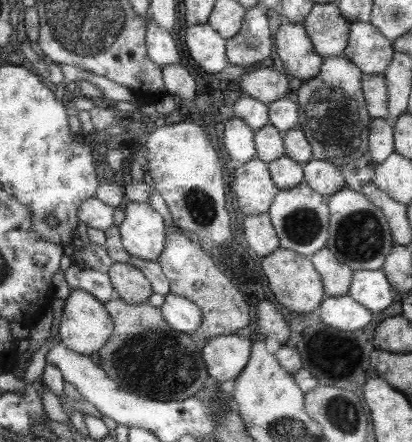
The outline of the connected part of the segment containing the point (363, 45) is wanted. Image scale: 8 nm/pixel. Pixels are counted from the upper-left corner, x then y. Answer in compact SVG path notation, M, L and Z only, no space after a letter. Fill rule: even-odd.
M354 22L351 26L344 56L353 61L364 76L383 76L396 53L392 41L369 22Z

